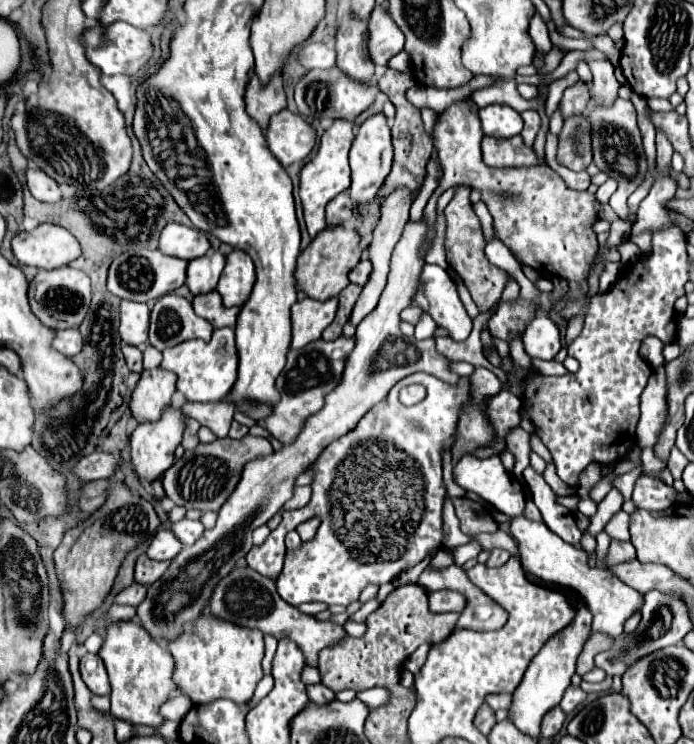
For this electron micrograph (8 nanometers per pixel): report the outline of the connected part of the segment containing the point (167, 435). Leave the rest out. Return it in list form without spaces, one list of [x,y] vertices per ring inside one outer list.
[[[173,407],[165,409],[159,421],[147,421],[147,423],[137,425],[137,429],[131,433],[131,463],[137,469],[139,479],[155,481],[173,465],[175,461],[173,453],[183,439],[185,427],[187,427],[185,415],[181,413],[181,409],[173,409]]]

